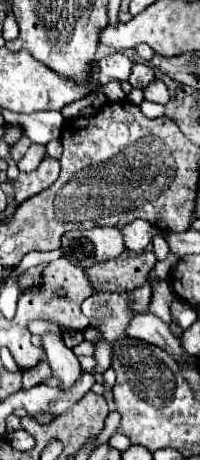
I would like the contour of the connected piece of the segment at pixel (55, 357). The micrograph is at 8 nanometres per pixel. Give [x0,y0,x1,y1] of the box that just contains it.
[40,332,82,388]

